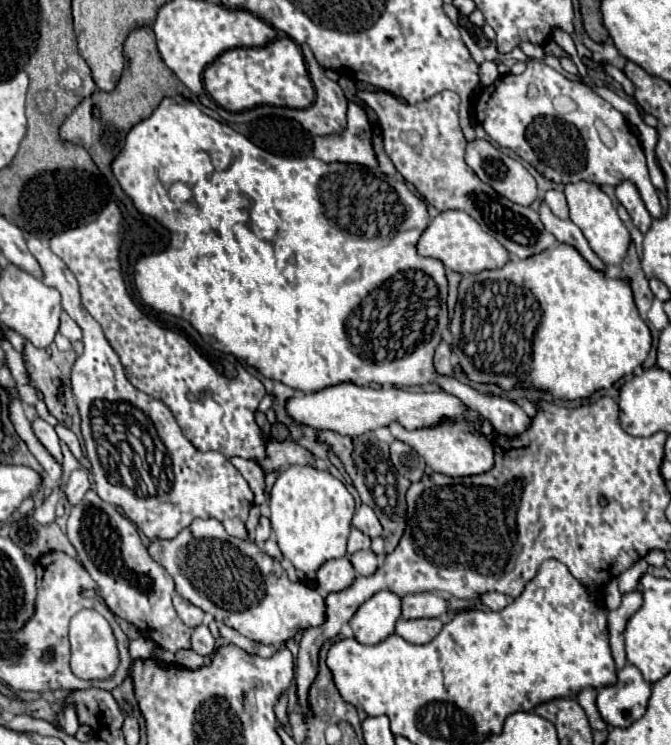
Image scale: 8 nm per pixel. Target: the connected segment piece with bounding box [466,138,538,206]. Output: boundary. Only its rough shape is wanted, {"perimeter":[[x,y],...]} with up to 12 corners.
{"perimeter":[[486,140],[466,146],[466,164],[504,198],[530,206],[536,180]]}

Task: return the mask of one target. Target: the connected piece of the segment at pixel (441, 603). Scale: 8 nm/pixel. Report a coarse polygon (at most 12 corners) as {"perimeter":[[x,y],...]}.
{"perimeter":[[436,592],[406,594],[404,618],[438,618],[448,602]]}

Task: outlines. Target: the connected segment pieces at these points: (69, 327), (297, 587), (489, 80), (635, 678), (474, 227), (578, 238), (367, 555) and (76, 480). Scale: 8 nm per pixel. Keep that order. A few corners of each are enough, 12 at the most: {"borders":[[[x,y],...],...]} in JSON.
{"borders":[[[66,312],[60,316],[60,334],[70,342],[82,340],[82,330]],[[194,520],[150,556],[176,592],[260,644],[326,622],[278,560]],[[496,62],[480,66],[480,82],[494,84],[500,72]],[[632,664],[598,690],[608,726],[628,728],[644,716],[652,688]],[[462,210],[432,218],[420,256],[458,274],[502,268],[508,252]],[[540,204],[538,214],[558,242],[574,246],[594,268],[604,270],[572,220],[560,220]],[[372,550],[350,556],[354,570],[362,576],[374,574],[378,558]],[[76,470],[66,484],[70,504],[78,504],[90,490],[88,472]]]}

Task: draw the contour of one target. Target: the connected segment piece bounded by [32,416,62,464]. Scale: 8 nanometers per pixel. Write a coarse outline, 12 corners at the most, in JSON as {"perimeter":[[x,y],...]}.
{"perimeter":[[36,416],[32,430],[38,442],[62,464],[56,430]]}

